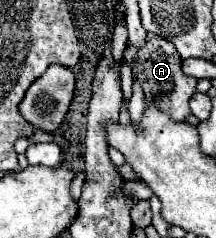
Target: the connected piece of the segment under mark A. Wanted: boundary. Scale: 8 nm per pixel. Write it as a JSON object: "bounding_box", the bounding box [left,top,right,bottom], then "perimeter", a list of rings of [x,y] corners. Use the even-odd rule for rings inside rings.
{"bounding_box":[124,33,196,121],"perimeter":[[[148,33],[144,47],[136,47],[132,43],[126,45],[124,61],[130,65],[132,75],[140,83],[140,87],[144,91],[146,105],[156,105],[162,113],[166,113],[174,121],[184,121],[190,115],[188,99],[196,91],[196,79],[182,73],[182,59],[176,53],[176,47],[168,39]]]}

